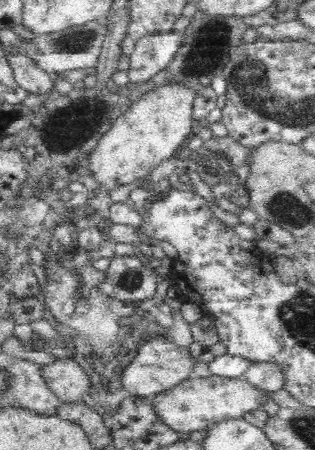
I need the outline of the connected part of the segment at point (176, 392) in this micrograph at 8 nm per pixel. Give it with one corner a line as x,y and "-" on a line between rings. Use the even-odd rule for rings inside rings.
211,375
210,377
187,378
177,386
157,393
149,401
163,426
173,432
191,434
191,432
207,430
210,424
221,419
241,418
247,411
262,407
265,400
267,400
267,394
251,388
243,376
223,378

